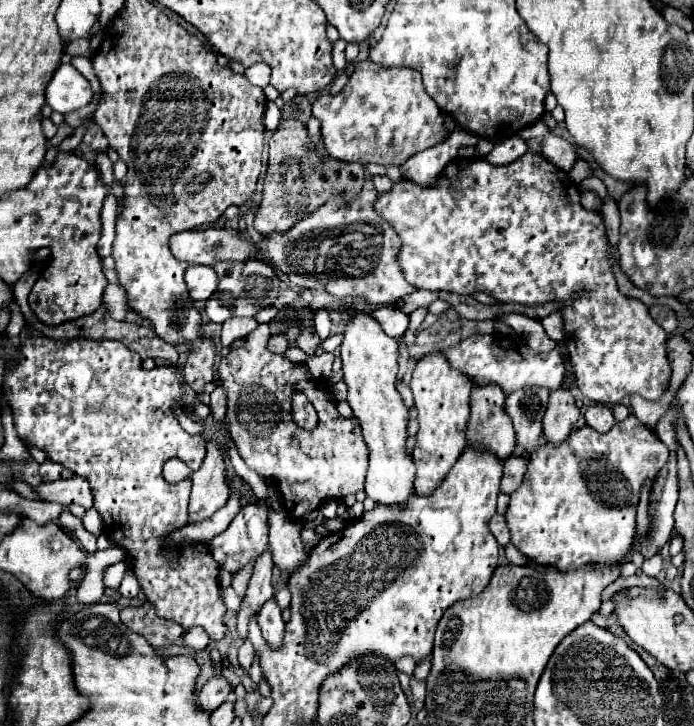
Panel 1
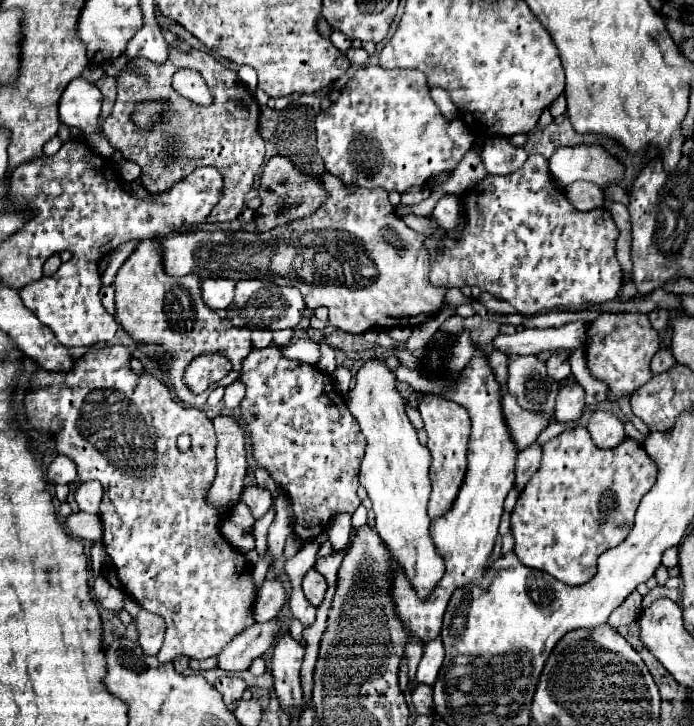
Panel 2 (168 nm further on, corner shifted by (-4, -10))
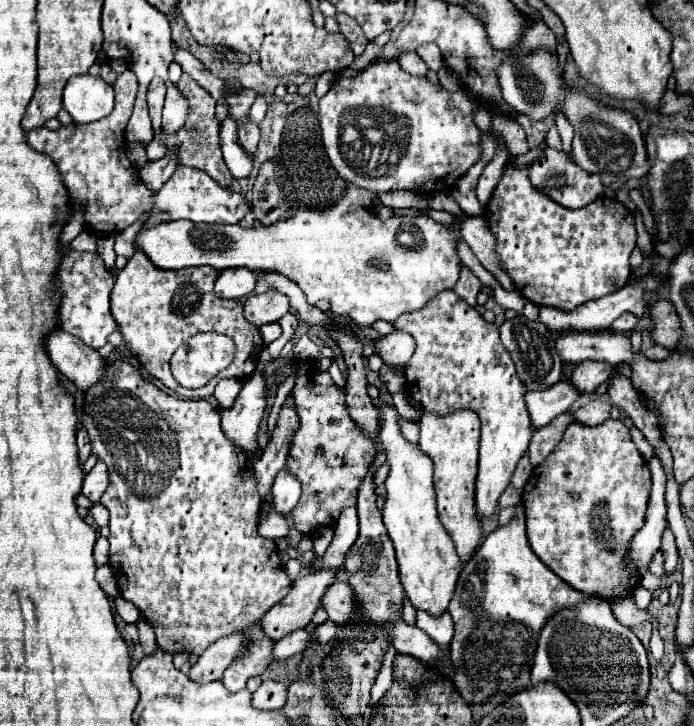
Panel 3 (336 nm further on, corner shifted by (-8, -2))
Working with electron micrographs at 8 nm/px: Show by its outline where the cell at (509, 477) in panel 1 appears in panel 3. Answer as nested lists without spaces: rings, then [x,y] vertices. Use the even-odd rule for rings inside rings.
[[[566,412],[566,414],[558,416],[558,418],[554,418],[554,422],[550,422],[548,426],[544,426],[540,430],[534,430],[532,442],[530,442],[530,448],[528,448],[528,458],[530,458],[532,466],[538,466],[554,450],[554,446],[558,444],[558,440],[564,434],[564,428],[572,420],[574,418]]]

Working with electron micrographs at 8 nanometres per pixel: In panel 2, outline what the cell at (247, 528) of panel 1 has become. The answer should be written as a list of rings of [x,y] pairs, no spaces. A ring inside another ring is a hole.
[[[252,484],[252,486],[244,486],[244,490],[240,494],[240,502],[244,502],[252,510],[254,518],[258,520],[260,516],[264,516],[270,510],[274,500],[272,500],[272,494],[266,488]]]

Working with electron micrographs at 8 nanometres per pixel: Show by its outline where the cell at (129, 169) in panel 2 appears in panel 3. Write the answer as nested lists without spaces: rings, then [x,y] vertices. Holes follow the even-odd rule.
[[[155,137],[150,144],[148,144],[147,156],[149,160],[155,161],[163,158],[166,153],[166,147],[160,140]]]

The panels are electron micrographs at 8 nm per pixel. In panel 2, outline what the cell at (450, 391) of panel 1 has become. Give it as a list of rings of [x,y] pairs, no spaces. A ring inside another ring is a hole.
[[[436,394],[424,396],[422,404],[418,406],[422,420],[424,420],[424,430],[428,434],[428,450],[432,454],[432,468],[430,468],[430,480],[432,480],[432,496],[428,502],[428,516],[440,518],[450,510],[454,498],[458,496],[458,490],[464,480],[466,472],[466,448],[468,448],[468,438],[470,438],[470,416],[466,414],[466,408],[460,404],[442,400]]]

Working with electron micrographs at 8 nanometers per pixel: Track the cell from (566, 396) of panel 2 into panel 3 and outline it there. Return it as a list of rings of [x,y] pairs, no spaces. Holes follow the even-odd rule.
[[[586,360],[582,364],[578,364],[578,368],[574,370],[570,382],[576,388],[576,392],[580,396],[590,396],[594,394],[594,390],[604,384],[608,380],[608,376],[612,374],[612,366],[604,364],[604,362],[592,362]]]

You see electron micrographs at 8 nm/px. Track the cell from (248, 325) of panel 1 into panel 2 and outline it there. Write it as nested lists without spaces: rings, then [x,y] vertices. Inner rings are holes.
[[[254,330],[252,332],[254,348],[266,348],[270,342],[272,342],[272,332],[270,330]]]

